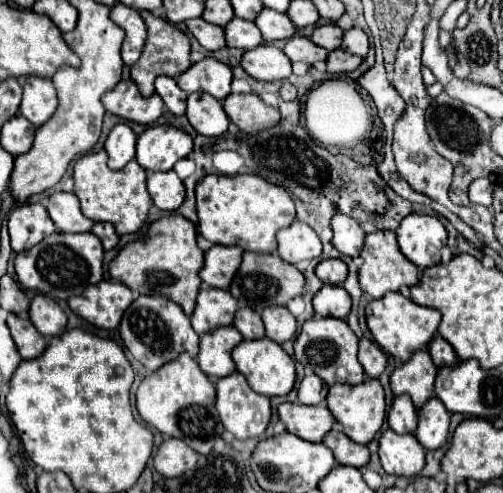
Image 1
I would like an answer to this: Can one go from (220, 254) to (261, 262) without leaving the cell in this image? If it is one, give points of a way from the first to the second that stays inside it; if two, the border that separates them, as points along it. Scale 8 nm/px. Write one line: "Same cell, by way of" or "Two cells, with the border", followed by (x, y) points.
Two cells, with the border (228, 290), (230, 282), (233, 280), (234, 274), (237, 273), (238, 266), (241, 264), (244, 250)

